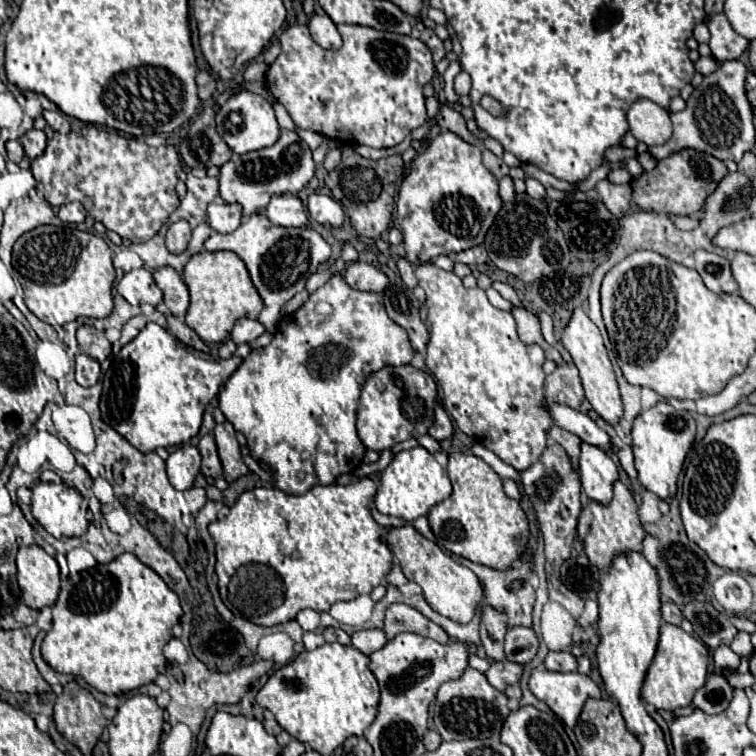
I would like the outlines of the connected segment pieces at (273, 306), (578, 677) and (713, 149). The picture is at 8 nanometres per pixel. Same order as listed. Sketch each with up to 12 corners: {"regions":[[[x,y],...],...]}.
{"regions":[[[250,215],[212,233],[208,251],[234,251],[276,331],[282,307],[330,259],[310,227]],[[538,667],[528,689],[568,727],[600,687],[582,673]],[[724,61],[670,113],[660,161],[698,149],[740,161],[754,147],[746,65]]]}

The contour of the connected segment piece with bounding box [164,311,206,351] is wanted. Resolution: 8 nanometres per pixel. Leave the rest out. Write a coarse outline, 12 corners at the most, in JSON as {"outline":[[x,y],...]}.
{"outline":[[166,311],[170,331],[176,335],[178,341],[190,345],[194,349],[206,351],[204,341]]}

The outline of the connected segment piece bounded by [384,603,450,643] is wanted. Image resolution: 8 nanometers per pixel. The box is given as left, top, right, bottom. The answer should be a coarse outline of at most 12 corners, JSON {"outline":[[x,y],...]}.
{"outline":[[394,603],[386,609],[388,639],[410,631],[438,643],[448,633],[414,607]]}

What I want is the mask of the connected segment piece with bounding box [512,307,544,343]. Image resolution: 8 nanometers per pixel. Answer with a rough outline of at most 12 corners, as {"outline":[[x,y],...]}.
{"outline":[[516,307],[518,333],[524,341],[544,339],[536,315]]}

